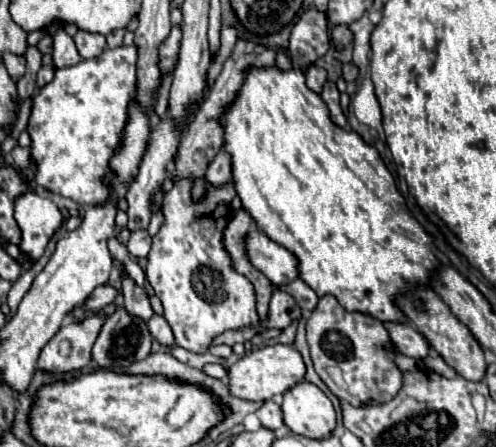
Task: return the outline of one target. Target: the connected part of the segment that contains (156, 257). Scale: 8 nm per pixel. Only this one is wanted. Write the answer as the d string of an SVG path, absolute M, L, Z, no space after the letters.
M205 176L201 178L205 192L201 200L193 200L193 182L195 178L181 178L181 182L173 182L173 188L163 198L163 224L159 232L153 236L149 264L145 268L145 276L151 282L155 296L163 302L165 320L173 328L177 346L191 352L207 352L213 336L225 330L237 330L255 326L259 322L255 310L255 288L253 284L233 270L229 252L223 244L223 230L231 218L231 200L237 196L233 182L225 186L213 186Z

